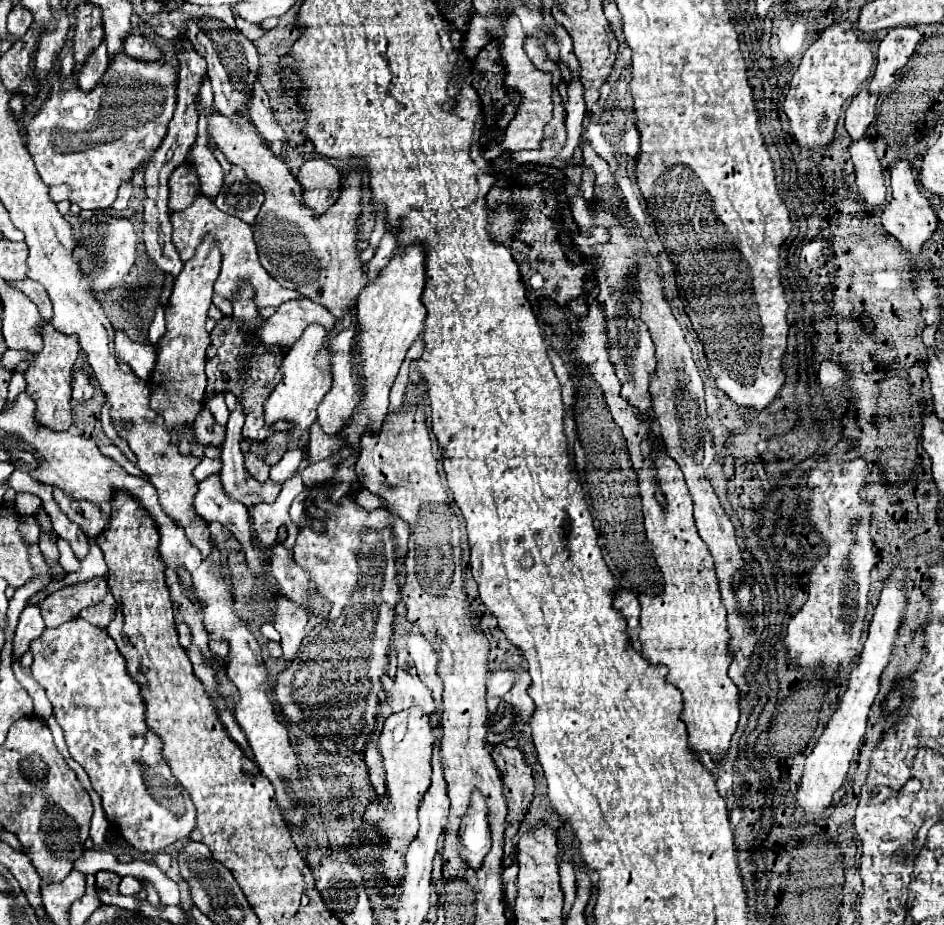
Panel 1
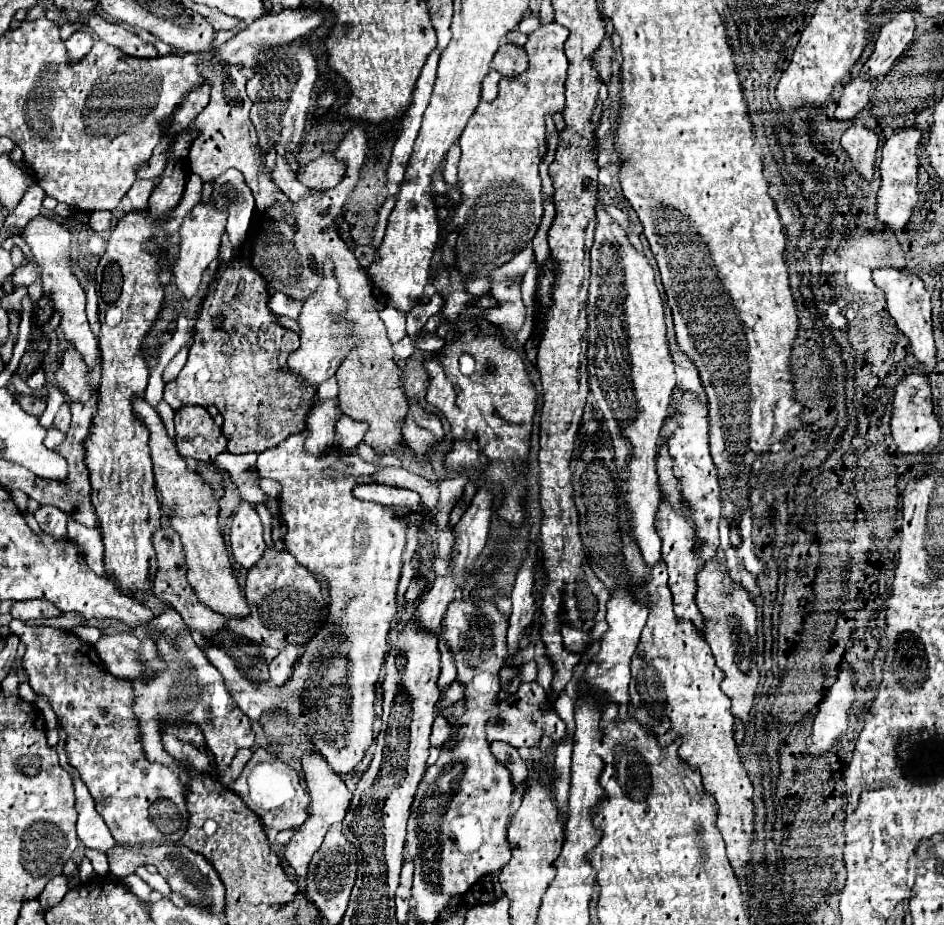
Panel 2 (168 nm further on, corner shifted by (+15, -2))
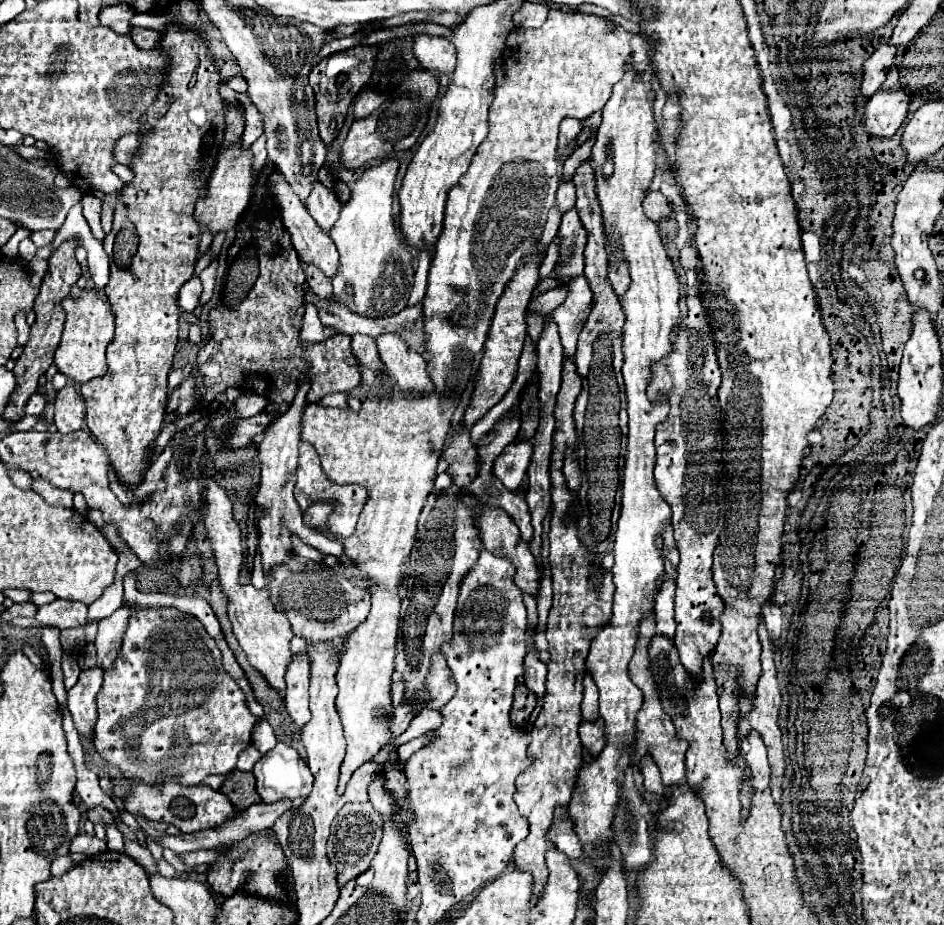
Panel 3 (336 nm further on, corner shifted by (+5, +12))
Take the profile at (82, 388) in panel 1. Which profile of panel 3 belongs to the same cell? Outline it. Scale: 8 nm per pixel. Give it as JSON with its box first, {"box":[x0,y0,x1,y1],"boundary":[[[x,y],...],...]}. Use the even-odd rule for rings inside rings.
{"box":[55,386,85,434],"boundary":[[[65,386],[55,396],[55,426],[61,434],[69,434],[83,428],[85,410],[83,400],[75,386]]]}

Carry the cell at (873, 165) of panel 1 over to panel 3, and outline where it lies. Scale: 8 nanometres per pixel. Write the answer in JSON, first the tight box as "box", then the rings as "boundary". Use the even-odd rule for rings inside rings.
{"box":[865,88,911,136],"boundary":[[[903,88],[879,90],[865,106],[865,130],[871,136],[893,136],[909,114],[911,96]]]}

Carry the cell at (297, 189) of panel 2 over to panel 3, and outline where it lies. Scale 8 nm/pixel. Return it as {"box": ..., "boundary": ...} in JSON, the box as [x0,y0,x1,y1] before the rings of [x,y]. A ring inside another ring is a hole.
{"box":[307,182,341,234],"boundary":[[[315,182],[313,190],[311,190],[311,196],[307,198],[307,206],[309,206],[307,208],[309,214],[319,224],[319,228],[329,234],[329,230],[333,228],[333,224],[339,218],[339,210],[341,210],[339,200],[323,184]]]}

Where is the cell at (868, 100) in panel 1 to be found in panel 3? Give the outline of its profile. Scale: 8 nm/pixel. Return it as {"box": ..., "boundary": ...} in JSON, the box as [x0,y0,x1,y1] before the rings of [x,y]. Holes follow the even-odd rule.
{"box":[861,44,897,96],"boundary":[[[881,44],[871,58],[865,62],[865,74],[863,74],[863,84],[861,84],[861,94],[863,96],[873,96],[881,84],[887,78],[887,70],[891,68],[893,60],[895,60],[897,48],[891,44]]]}

